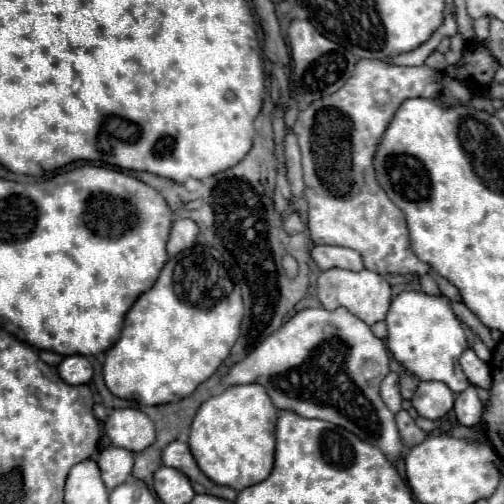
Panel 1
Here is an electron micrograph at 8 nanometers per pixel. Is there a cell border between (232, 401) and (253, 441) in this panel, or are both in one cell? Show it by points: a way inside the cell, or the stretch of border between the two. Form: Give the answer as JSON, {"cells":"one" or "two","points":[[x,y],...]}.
{"cells":"one","points":[[258,438]]}

